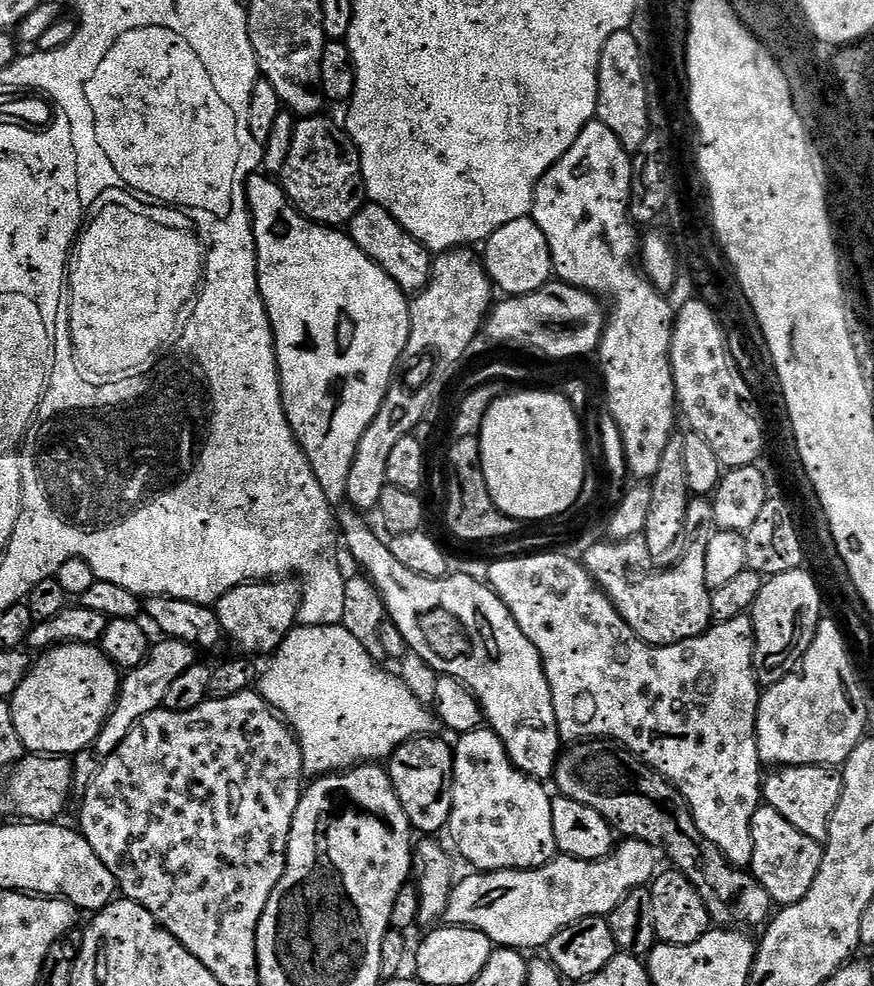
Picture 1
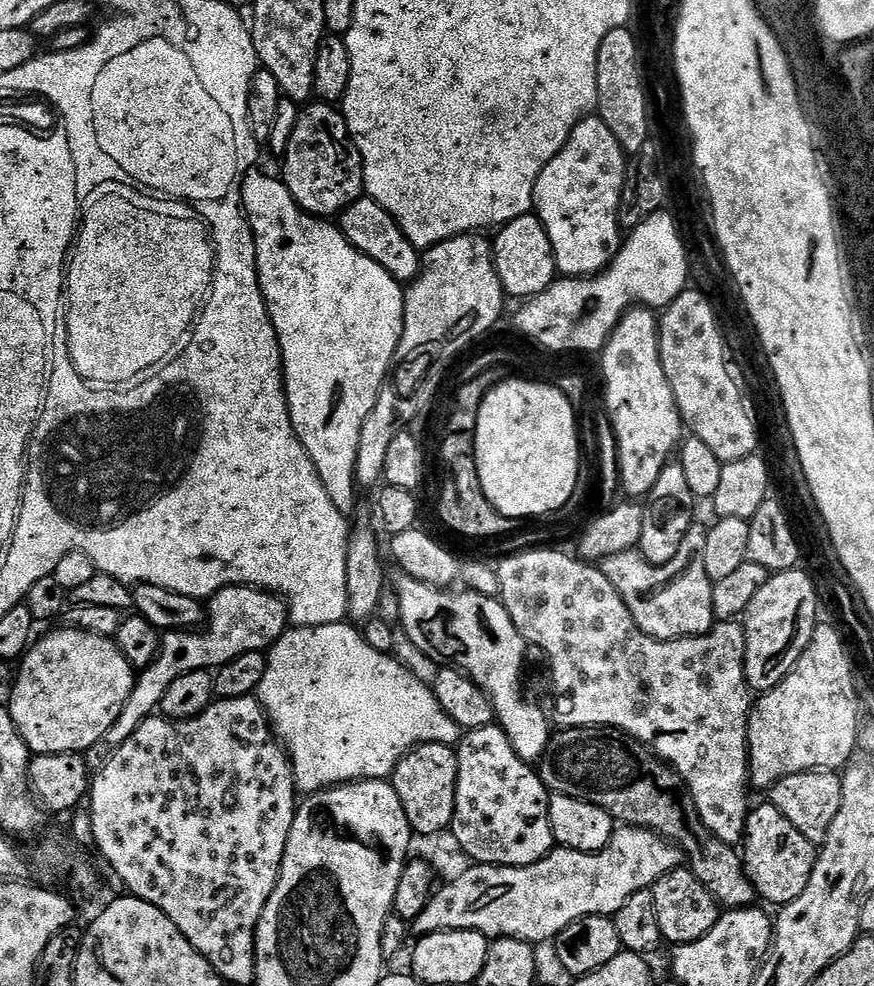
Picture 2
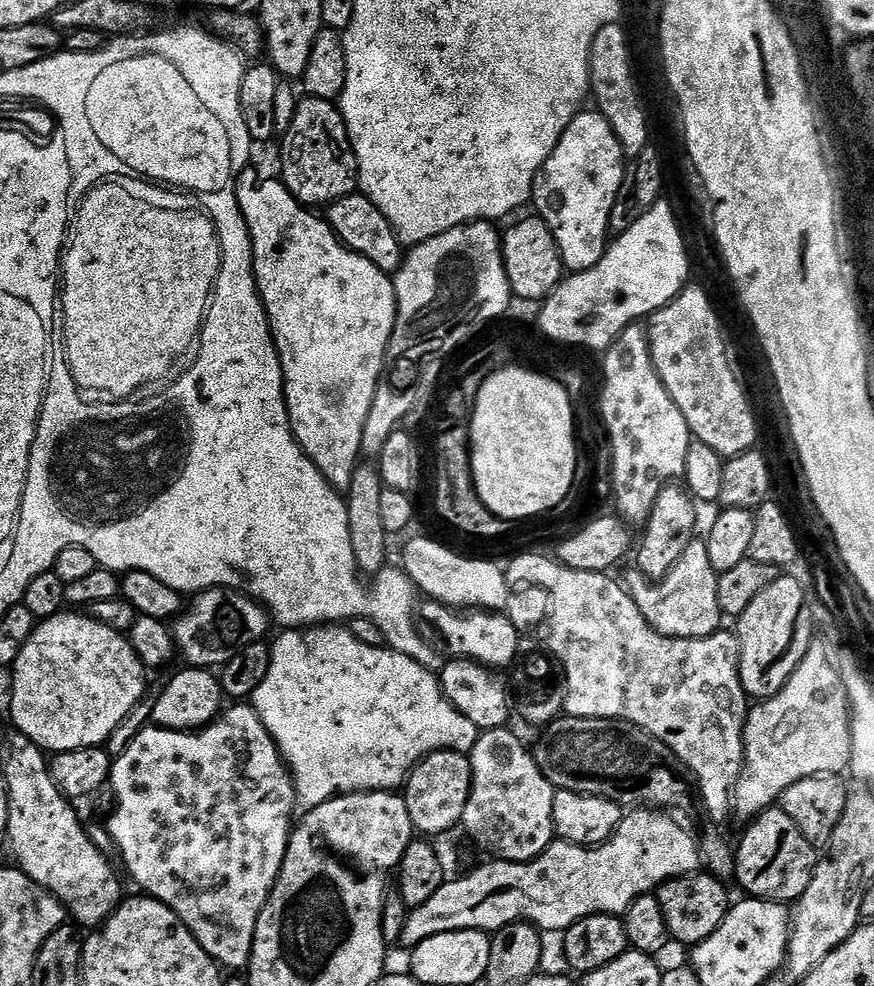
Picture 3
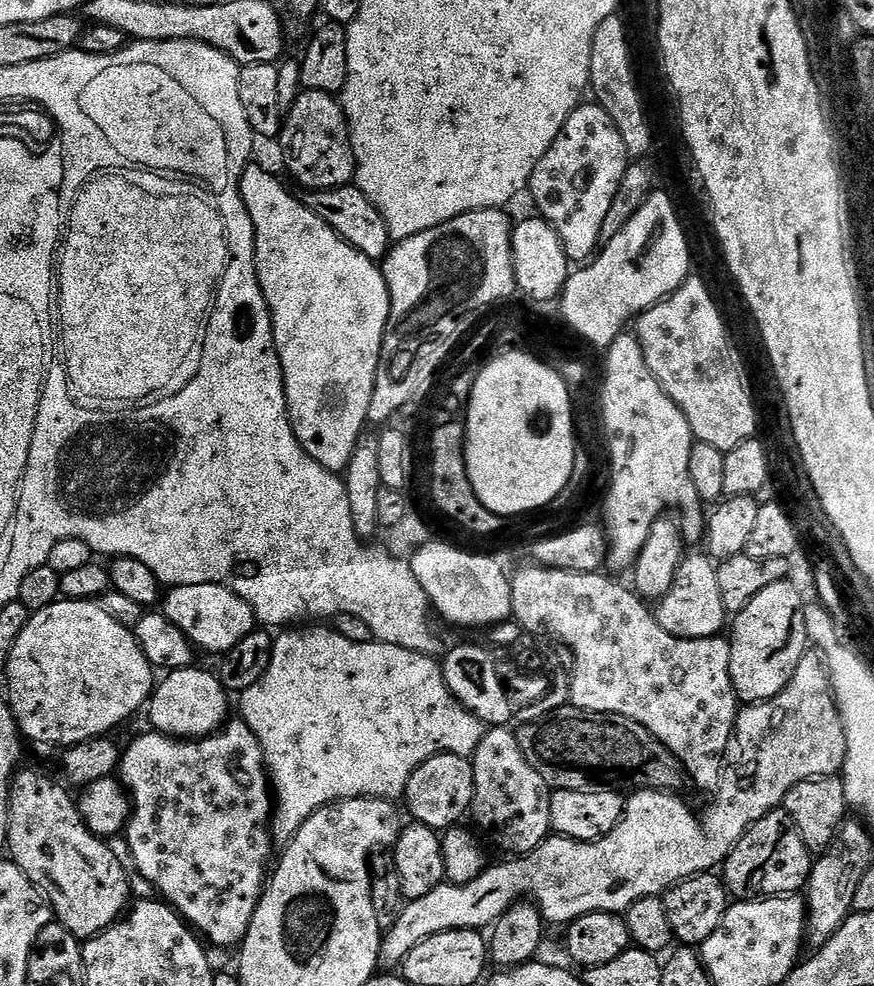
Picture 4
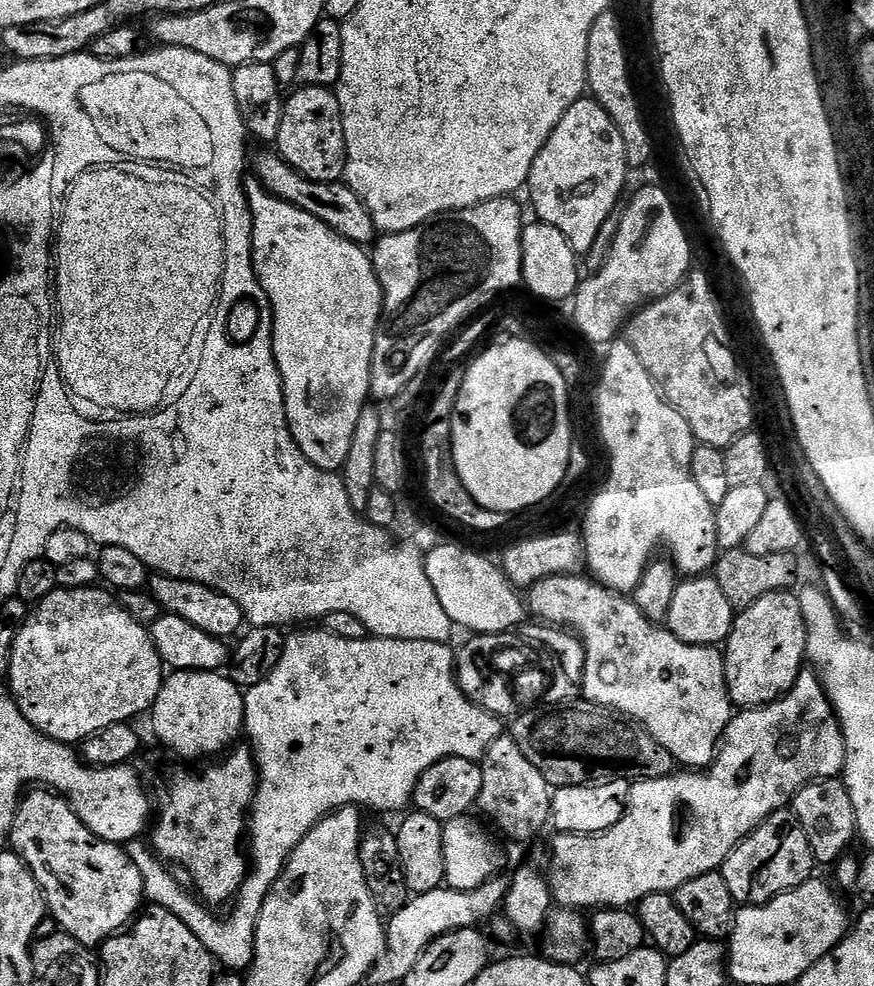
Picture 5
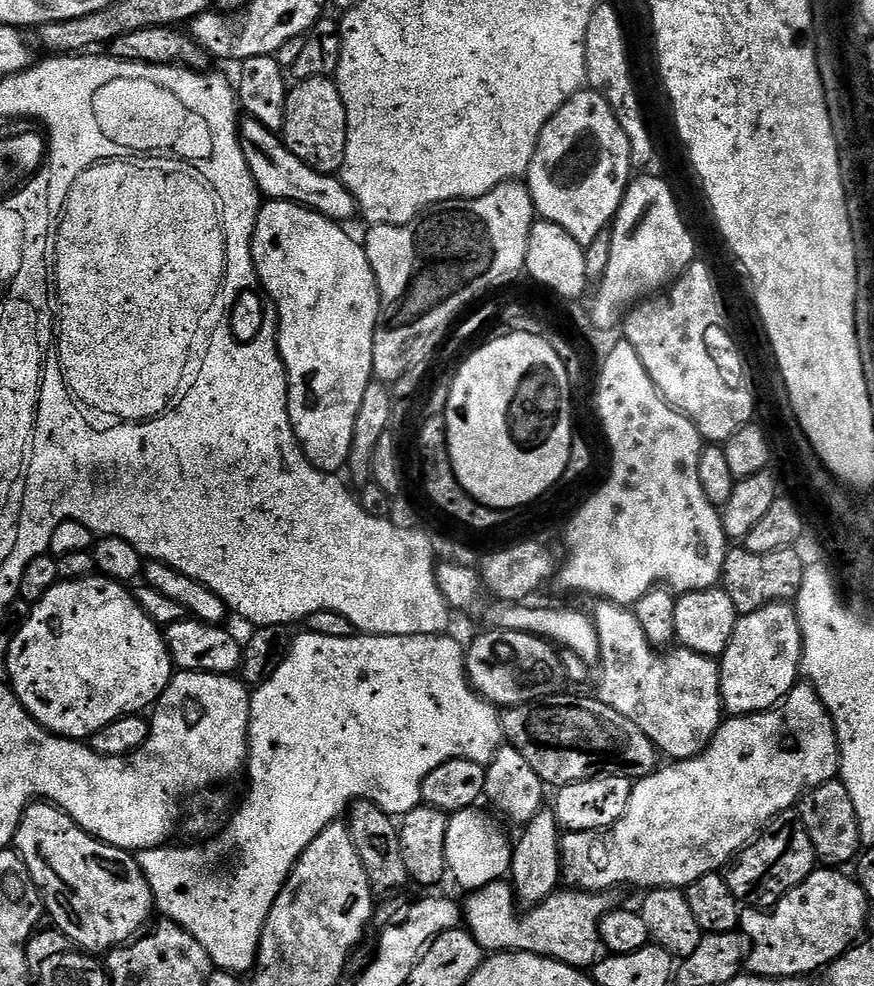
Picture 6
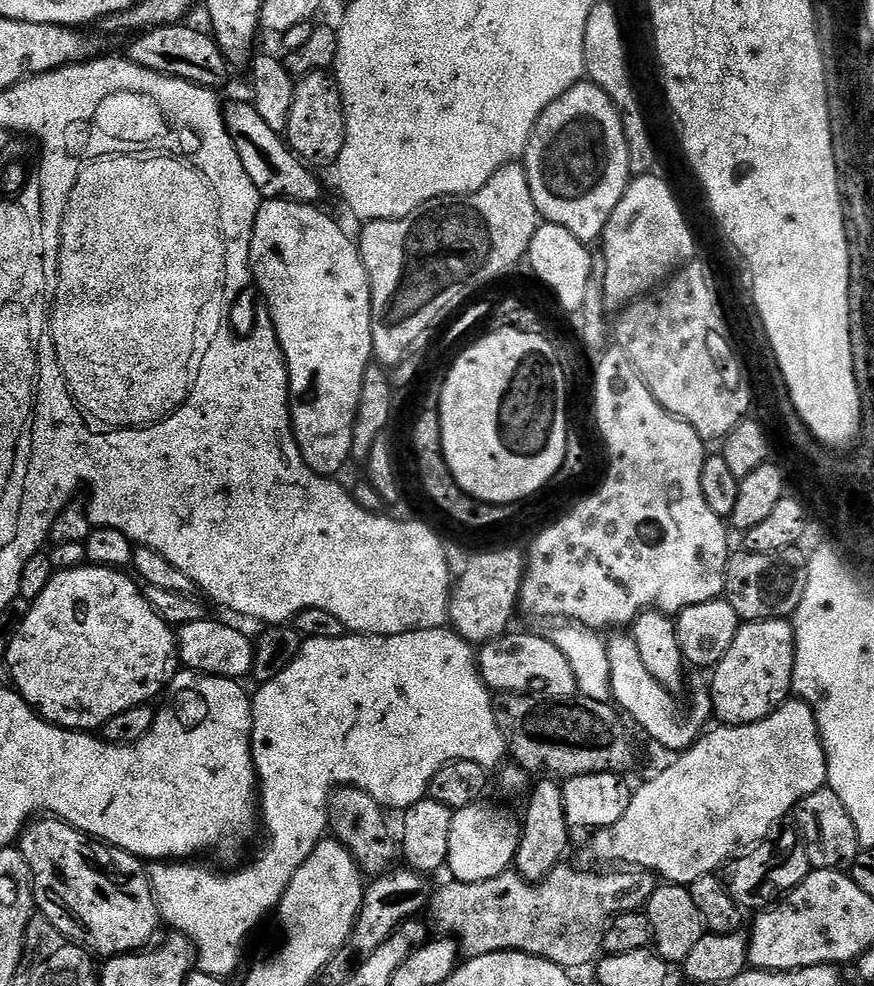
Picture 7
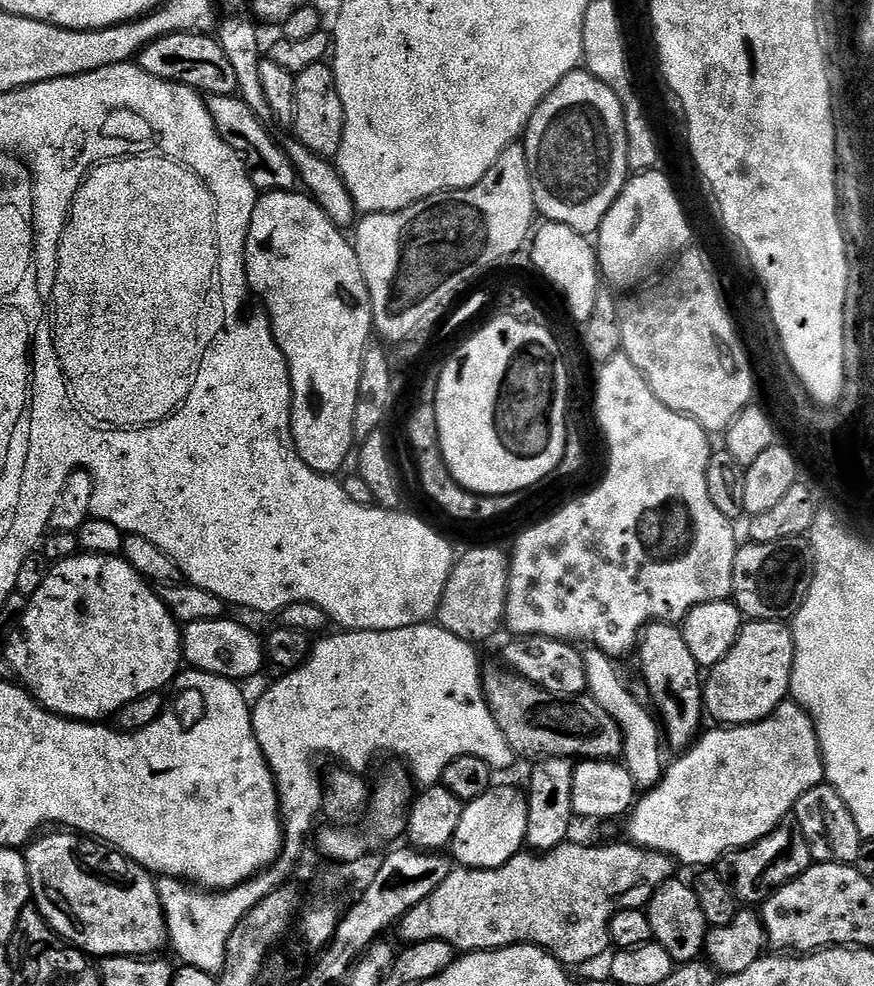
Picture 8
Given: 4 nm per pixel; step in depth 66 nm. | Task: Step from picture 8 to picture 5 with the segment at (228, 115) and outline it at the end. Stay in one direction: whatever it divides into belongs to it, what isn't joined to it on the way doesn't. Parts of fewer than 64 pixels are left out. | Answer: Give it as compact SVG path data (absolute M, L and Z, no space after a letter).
M275 151L264 152L256 160L256 176L261 185L267 188L272 195L287 204L298 206L306 210L306 214L314 214L326 226L330 226L339 236L354 241L355 244L368 246L377 239L378 229L374 218L370 218L370 210L354 194L354 190L343 182L335 184L319 184L310 178L306 178L298 170L294 170Z

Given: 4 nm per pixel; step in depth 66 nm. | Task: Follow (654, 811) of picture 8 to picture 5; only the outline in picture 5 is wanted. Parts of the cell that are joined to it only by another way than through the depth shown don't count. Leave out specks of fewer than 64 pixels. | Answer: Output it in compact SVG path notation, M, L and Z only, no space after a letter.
M801 671L800 677L794 682L794 686L780 699L773 704L765 704L763 708L749 708L740 710L733 715L732 721L728 723L728 728L724 731L724 739L716 753L715 760L703 770L680 770L666 778L654 778L653 780L638 780L631 785L628 794L628 809L624 811L624 816L610 830L599 833L595 836L579 836L573 832L562 832L553 835L552 840L552 865L547 865L546 875L548 884L552 888L553 901L560 908L570 908L573 910L596 910L602 908L628 908L639 905L650 894L666 892L675 893L677 888L681 888L690 878L698 878L707 872L714 872L723 869L724 859L742 843L742 841L756 829L766 817L772 816L775 812L787 809L791 805L792 799L796 797L796 792L802 790L807 784L813 784L815 780L831 780L839 777L844 770L844 759L846 750L844 749L844 735L840 729L840 722L836 719L836 714L832 703L828 701L828 693L824 691L824 681L815 671Z

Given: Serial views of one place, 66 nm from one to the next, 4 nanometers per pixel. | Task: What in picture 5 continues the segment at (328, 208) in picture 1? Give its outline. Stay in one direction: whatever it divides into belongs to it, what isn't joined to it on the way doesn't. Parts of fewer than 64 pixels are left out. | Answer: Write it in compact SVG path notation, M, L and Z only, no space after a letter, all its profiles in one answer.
M300 86L292 93L293 96L289 95L284 101L282 126L274 141L275 151L290 167L314 182L335 184L343 181L348 155L344 123L335 91L332 88Z

